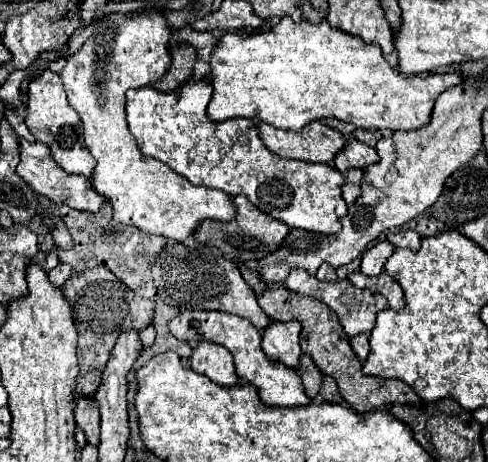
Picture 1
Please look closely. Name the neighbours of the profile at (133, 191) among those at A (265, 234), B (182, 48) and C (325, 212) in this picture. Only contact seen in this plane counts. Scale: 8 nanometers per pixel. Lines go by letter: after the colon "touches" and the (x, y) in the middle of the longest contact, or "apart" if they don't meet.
A: touches (220, 220)
B: touches (167, 67)
C: touches (158, 158)

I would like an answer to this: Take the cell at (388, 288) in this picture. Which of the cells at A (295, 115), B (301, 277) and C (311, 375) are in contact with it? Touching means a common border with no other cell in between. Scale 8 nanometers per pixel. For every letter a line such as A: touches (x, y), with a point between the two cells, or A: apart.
A: apart
B: touches (370, 290)
C: apart

